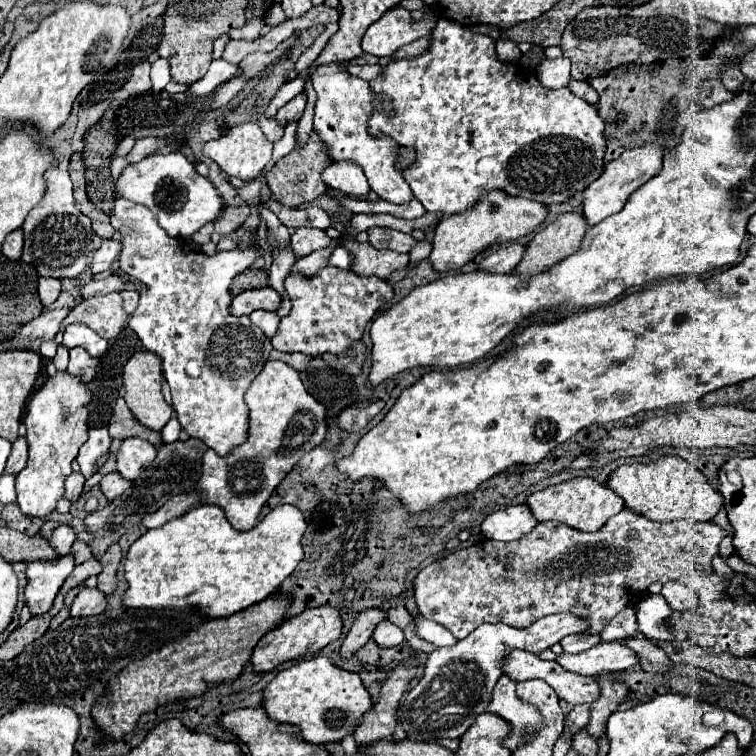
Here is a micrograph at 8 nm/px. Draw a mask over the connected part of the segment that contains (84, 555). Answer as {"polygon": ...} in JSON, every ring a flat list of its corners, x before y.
{"polygon":[[76,539,76,541,72,545,72,553,75,557,75,564,79,565,82,562,91,558,91,549,90,547,83,541]]}

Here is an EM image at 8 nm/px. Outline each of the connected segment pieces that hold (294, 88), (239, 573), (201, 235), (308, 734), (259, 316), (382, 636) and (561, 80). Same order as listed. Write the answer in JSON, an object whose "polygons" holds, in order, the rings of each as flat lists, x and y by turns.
{"polygons":[[[297,76,296,79,285,83,270,101,268,107,265,109,265,115,268,118,275,118,278,110,293,99,298,93,304,89,306,78]],[[200,505,186,515,168,521,164,527,146,531,130,545,124,561,124,575,128,589,122,603,130,609,196,609,206,617,230,617,254,603,260,603,268,595,280,589,280,583,296,569,304,557,302,535,306,531,306,519,294,505,280,505,272,509,254,529,242,533,236,531,220,507]],[[206,223,202,229,198,229,190,239,194,241,194,243,198,243,198,245,204,245,204,243,208,243,210,241,210,235,214,233,214,223]],[[322,655,278,671,278,675,266,685,262,701,262,709,270,719,296,725,302,737,316,745,342,741,346,735,352,735,370,707,372,699,358,673,344,671]],[[254,311,254,313,250,313,250,321,256,327,260,327,266,333,266,337,274,337,278,323,280,323,280,317,270,311]],[[388,619,380,621,372,633,372,639,380,645,380,647,396,647,404,643,404,633,400,627,396,627,394,623,390,623]],[[544,59,536,65,536,77,546,89,566,87,570,81,570,59]]]}

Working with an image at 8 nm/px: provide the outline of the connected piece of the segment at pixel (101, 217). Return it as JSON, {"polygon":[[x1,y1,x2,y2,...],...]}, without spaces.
{"polygon":[[104,211,92,213,90,219,92,219,92,229,94,229,94,233,96,233,98,237,102,237,102,239,112,239,114,227,112,227,112,223,110,223,110,217,108,217]]}

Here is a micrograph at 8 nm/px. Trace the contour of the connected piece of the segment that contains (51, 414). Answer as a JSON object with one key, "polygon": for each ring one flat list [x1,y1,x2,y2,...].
{"polygon":[[58,371,54,377,48,377,46,383,34,391,32,399,28,401,24,425,26,425,26,441,28,441,28,463,16,475,16,493,18,505,22,513,28,517,46,517,50,511,56,509,60,497,64,497,64,479,72,473,72,461,78,455,78,449,88,439,88,403,92,401,92,393,88,385,66,371]]}

